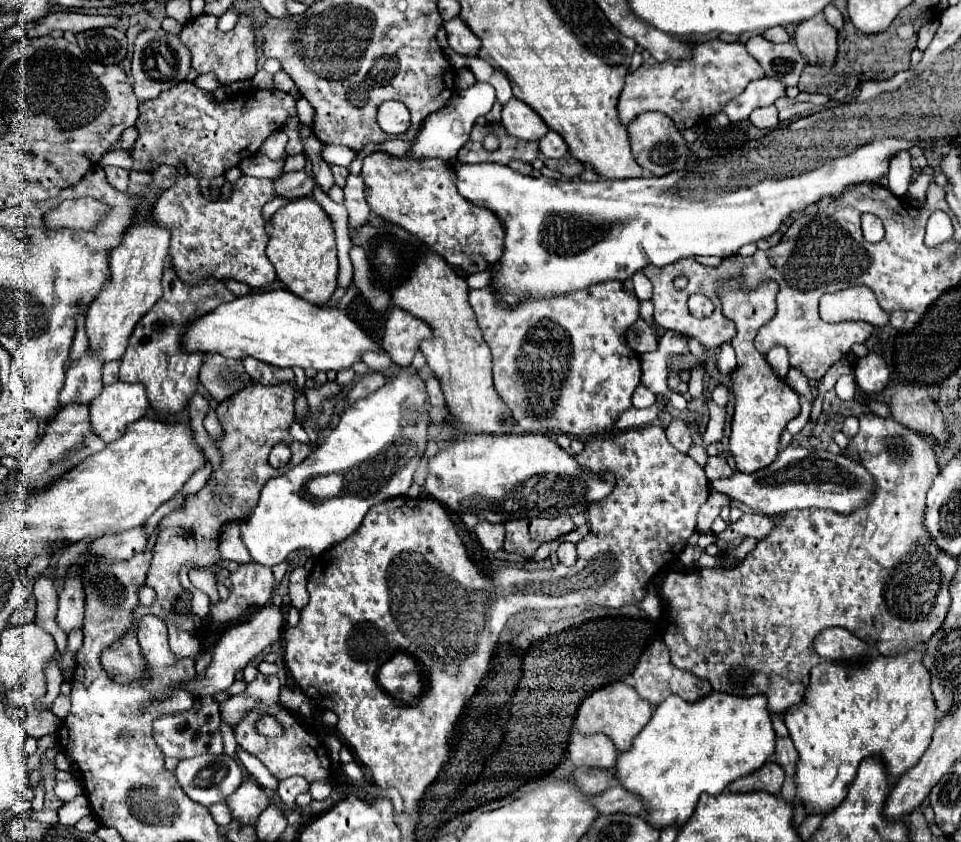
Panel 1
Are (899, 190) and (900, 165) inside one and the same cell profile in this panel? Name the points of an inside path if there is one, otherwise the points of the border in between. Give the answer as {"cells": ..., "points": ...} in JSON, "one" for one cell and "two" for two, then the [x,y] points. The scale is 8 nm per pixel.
{"cells":"one","points":[[899,178]]}

